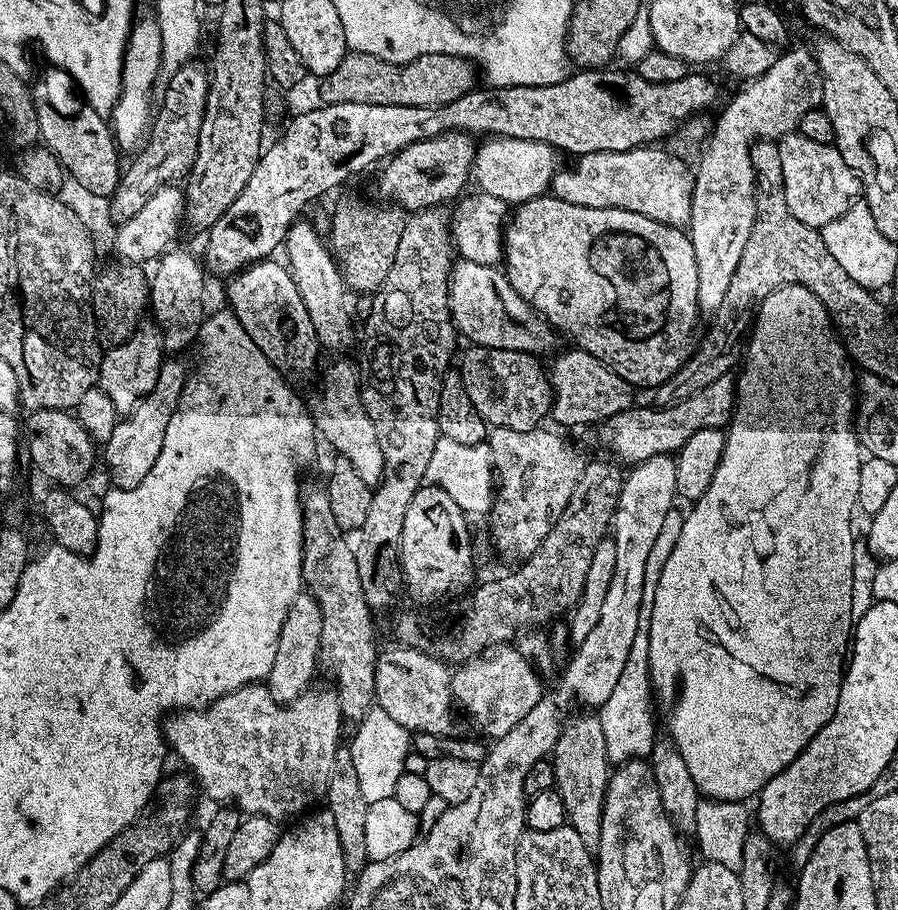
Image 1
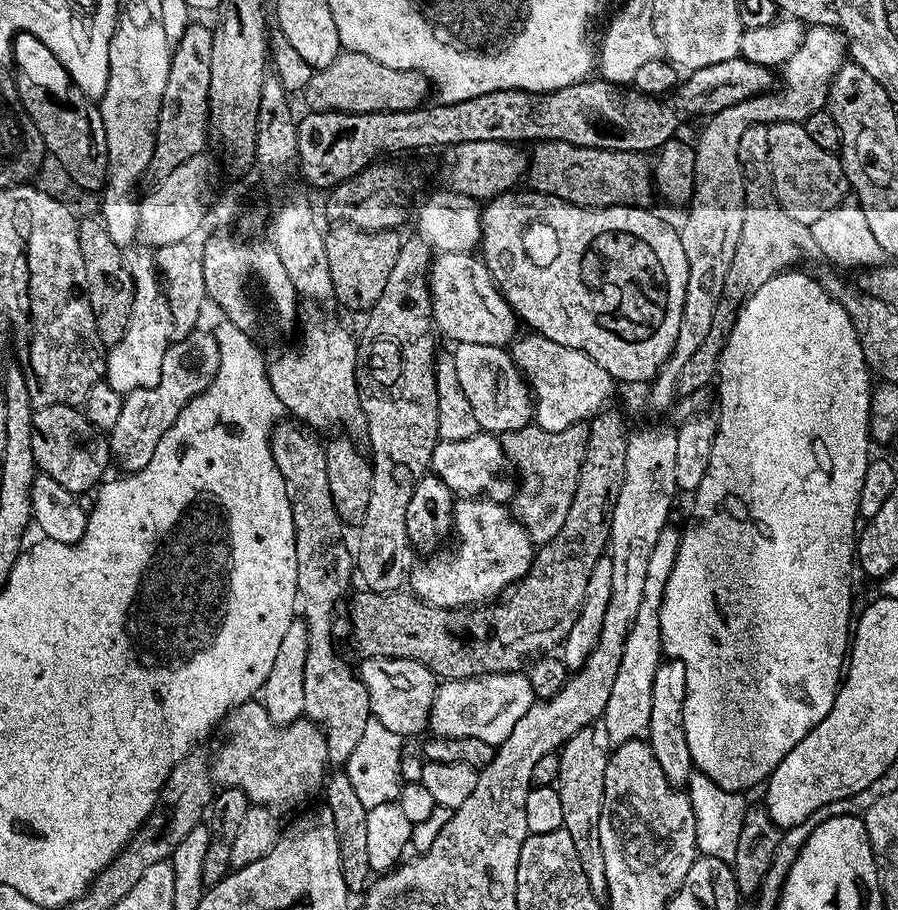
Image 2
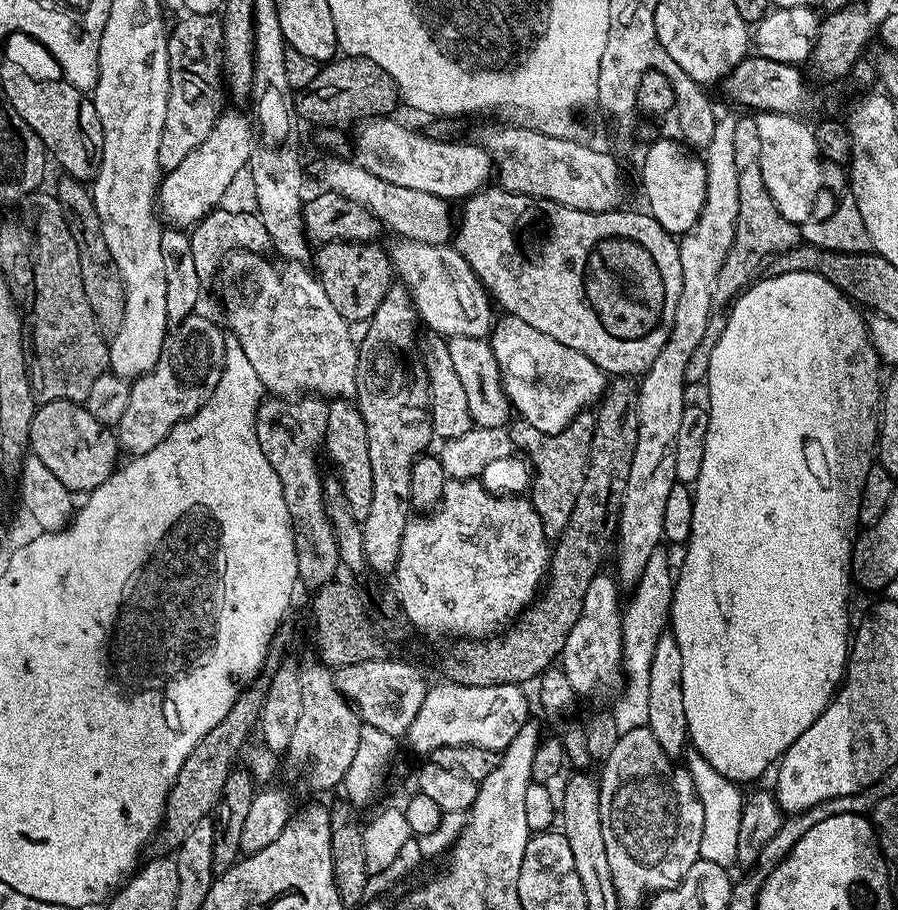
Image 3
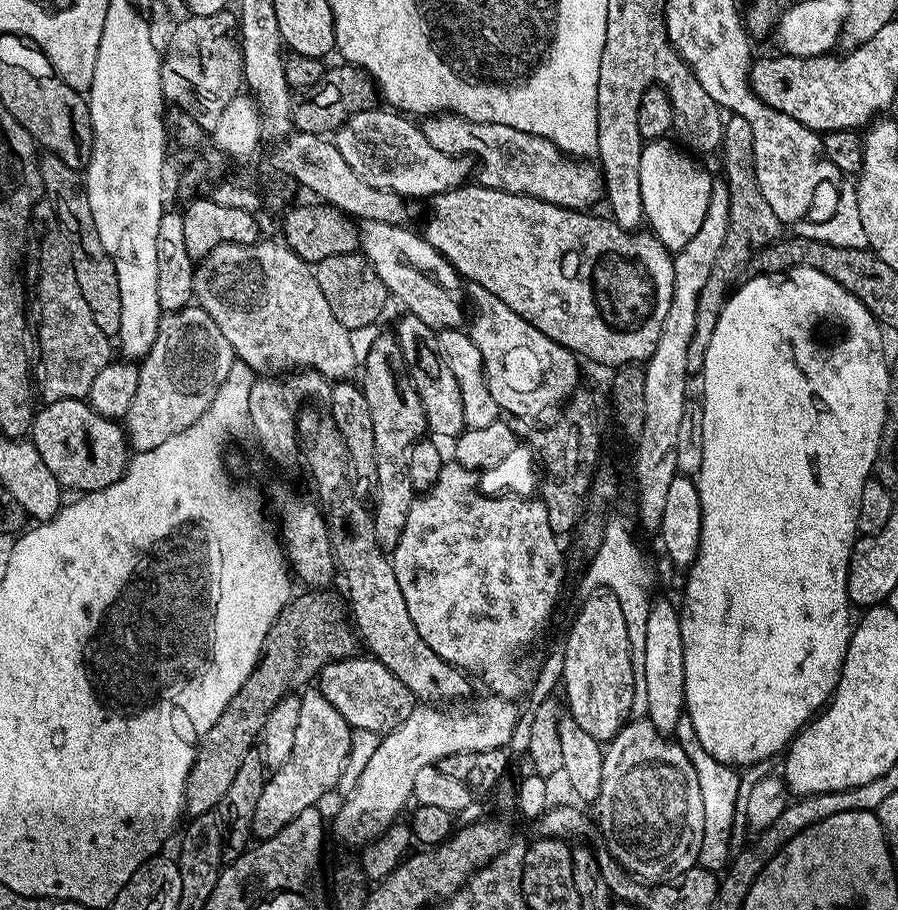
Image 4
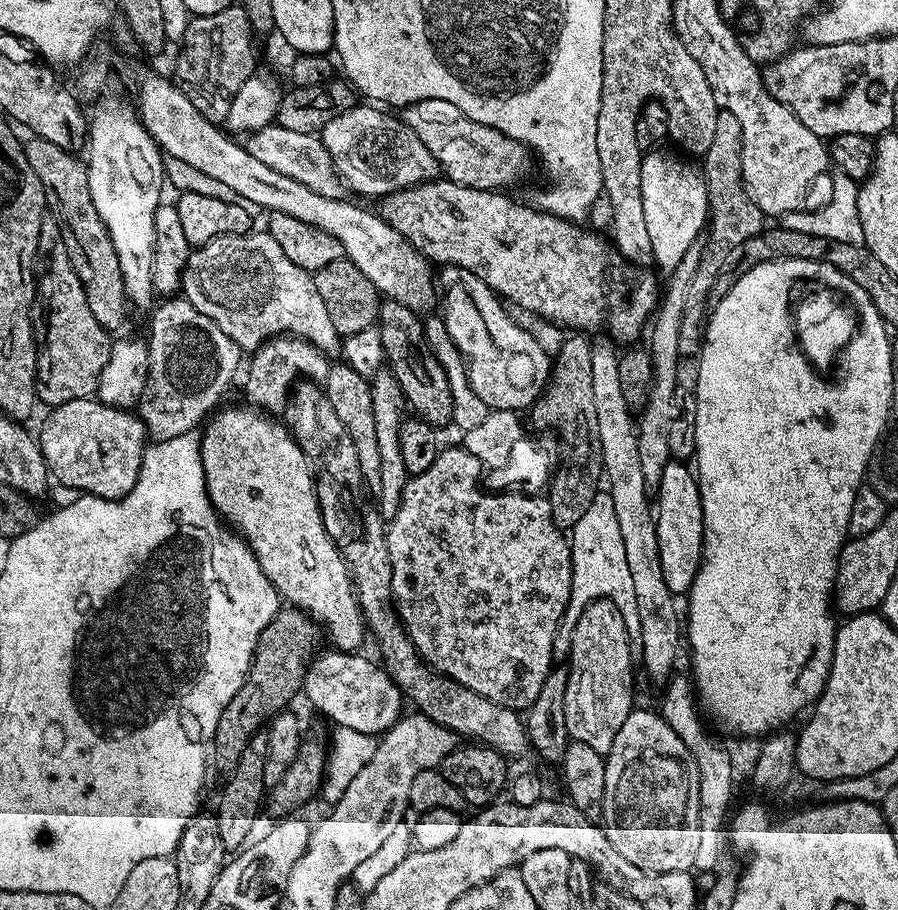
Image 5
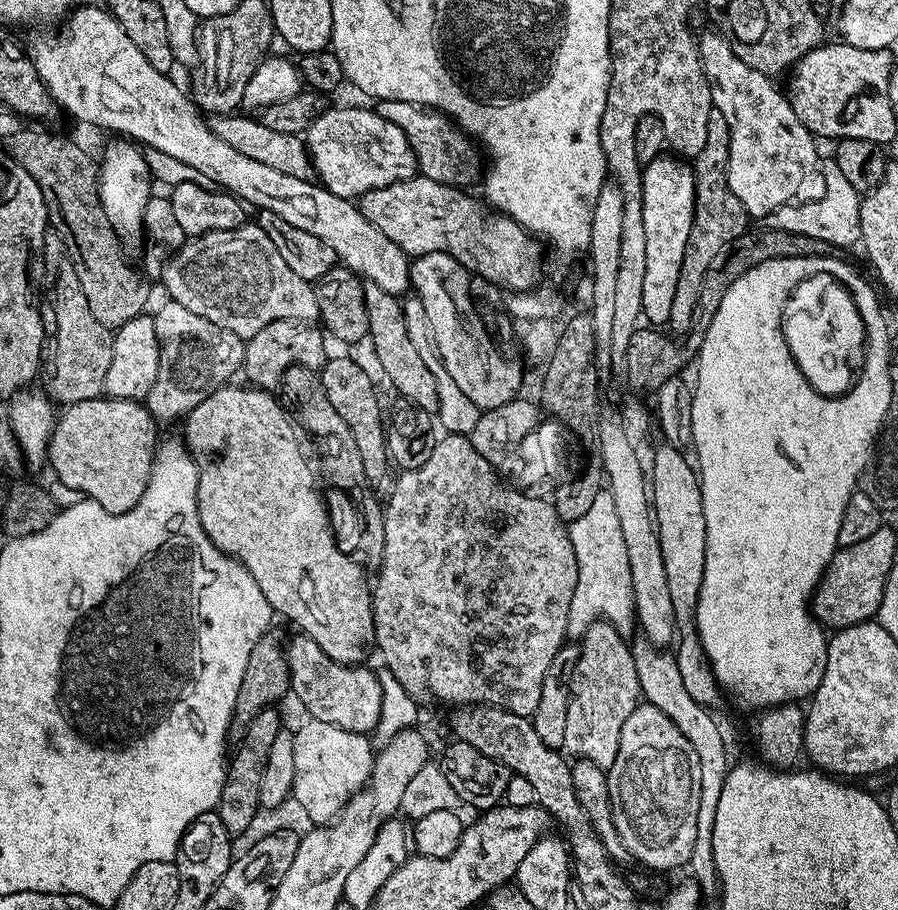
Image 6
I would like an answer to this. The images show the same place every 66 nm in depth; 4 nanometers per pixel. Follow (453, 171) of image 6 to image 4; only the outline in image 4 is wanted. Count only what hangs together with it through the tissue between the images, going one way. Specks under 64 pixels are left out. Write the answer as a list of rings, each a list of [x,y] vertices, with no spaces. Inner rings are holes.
[[[455,112],[432,114],[425,120],[428,121],[423,121],[422,127],[426,142],[430,142],[434,150],[442,150],[442,154],[476,159],[480,163],[479,183],[487,188],[577,210],[595,209],[592,207],[604,200],[604,173],[599,167],[587,159],[560,152],[554,142],[538,134],[526,134],[514,130],[514,126],[468,120]]]

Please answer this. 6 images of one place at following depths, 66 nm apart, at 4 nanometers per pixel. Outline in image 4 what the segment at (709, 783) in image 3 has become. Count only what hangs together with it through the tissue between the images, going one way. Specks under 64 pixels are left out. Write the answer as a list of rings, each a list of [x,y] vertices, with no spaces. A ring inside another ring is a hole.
[[[687,714],[678,722],[674,739],[682,746],[686,758],[690,758],[690,766],[694,766],[694,774],[698,774],[698,787],[702,793],[704,829],[702,830],[699,867],[717,874],[723,873],[734,852],[734,848],[731,848],[728,843],[732,840],[732,827],[736,824],[736,816],[738,820],[738,805],[742,800],[742,784],[740,788],[740,776],[736,773],[739,771],[731,764],[718,762],[718,758],[711,756],[702,747],[702,742],[698,742],[698,734],[694,734],[694,726]]]

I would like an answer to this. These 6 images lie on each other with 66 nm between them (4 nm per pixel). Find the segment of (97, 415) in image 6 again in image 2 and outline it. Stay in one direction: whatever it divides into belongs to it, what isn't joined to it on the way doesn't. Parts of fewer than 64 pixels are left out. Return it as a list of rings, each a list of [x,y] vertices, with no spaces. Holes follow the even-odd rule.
[[[48,405],[36,408],[32,414],[32,429],[34,462],[43,475],[54,478],[54,482],[77,494],[91,493],[105,479],[104,471],[110,465],[108,441],[105,433],[95,428],[79,407]]]

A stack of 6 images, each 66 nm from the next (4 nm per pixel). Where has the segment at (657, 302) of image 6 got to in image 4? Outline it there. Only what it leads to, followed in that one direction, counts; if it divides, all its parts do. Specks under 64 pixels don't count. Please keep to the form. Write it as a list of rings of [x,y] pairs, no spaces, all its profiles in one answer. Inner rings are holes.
[[[668,138],[647,141],[641,147],[637,195],[652,234],[669,251],[677,252],[690,242],[690,238],[702,226],[714,177],[700,163],[682,152],[684,150],[681,147],[676,148],[670,141]]]

